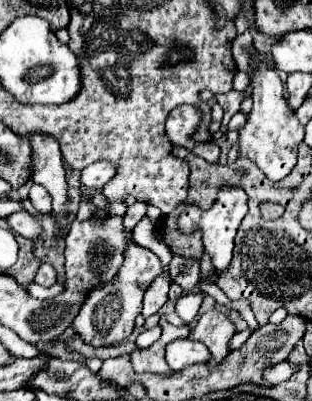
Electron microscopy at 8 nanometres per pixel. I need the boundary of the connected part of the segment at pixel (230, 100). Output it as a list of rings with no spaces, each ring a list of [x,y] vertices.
[[[245,89],[245,91],[231,91],[231,93],[225,93],[225,95],[215,95],[217,103],[223,107],[225,111],[225,117],[223,117],[223,127],[227,127],[229,119],[239,111],[239,105],[243,101],[245,95],[251,95],[251,89]]]

